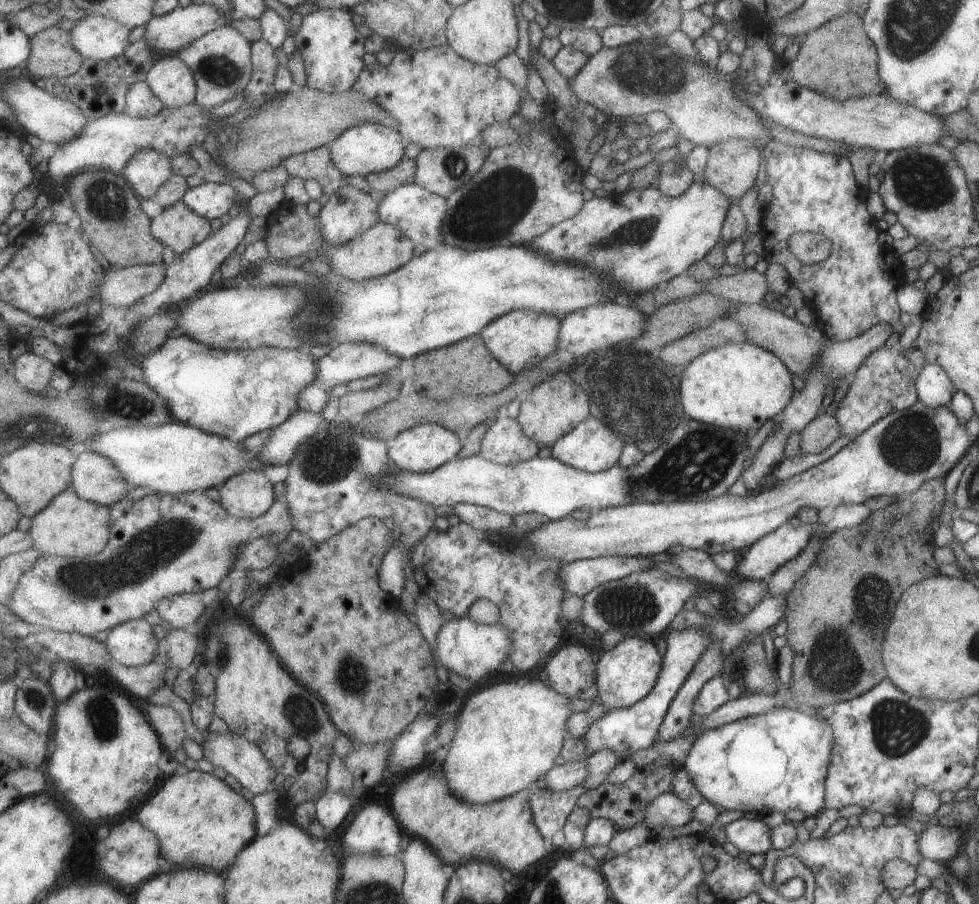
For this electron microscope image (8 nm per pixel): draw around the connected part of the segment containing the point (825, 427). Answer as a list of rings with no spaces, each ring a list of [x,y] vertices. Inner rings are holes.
[[[818,413],[801,431],[799,452],[805,455],[819,454],[838,438],[840,438],[839,426],[835,418]]]

